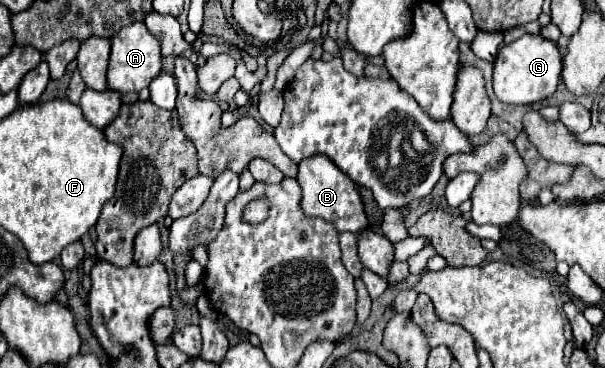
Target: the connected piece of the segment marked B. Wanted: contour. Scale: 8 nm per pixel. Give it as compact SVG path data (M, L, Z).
M309 156L309 160L303 160L299 164L297 182L303 190L301 208L305 216L323 218L335 224L337 232L363 232L365 228L369 228L369 220L363 210L357 184L345 172L341 172L327 156Z

